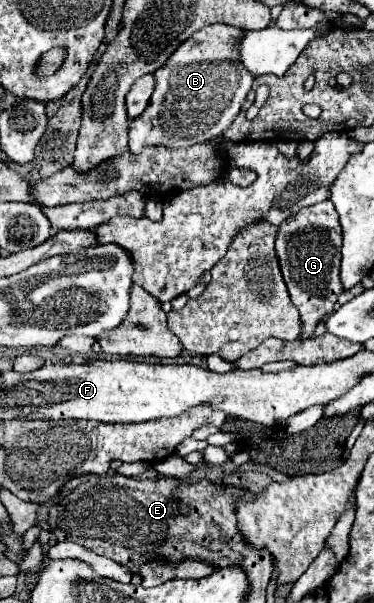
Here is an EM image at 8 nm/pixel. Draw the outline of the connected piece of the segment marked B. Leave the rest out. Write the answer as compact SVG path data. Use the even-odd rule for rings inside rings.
M207 25L189 37L185 45L179 45L165 69L157 69L157 89L147 109L129 127L129 151L133 155L151 145L179 149L203 143L221 135L233 123L253 85L249 73L241 69L237 53L233 53L233 37L237 33L241 29L231 25Z

